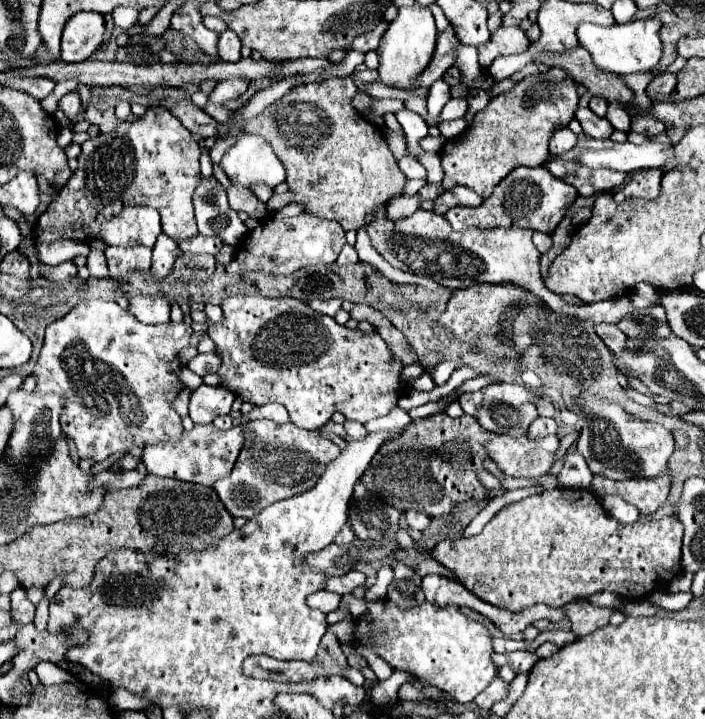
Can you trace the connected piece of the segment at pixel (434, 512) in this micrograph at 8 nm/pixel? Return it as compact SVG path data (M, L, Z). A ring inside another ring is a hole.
M444 412L420 418L414 420L400 438L392 438L392 442L380 446L380 454L372 458L360 480L372 494L382 496L384 502L400 512L420 510L430 518L444 518L446 522L452 518L452 522L456 522L454 510L464 504L474 504L486 492L478 472L484 470L484 460L488 458L484 442L494 436L494 432L484 430L478 420L468 414L450 418Z

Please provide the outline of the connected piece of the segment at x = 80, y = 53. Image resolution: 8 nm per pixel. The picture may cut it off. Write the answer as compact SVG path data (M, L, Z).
M78 12L74 14L62 32L62 60L82 62L94 54L106 32L104 16L98 12Z

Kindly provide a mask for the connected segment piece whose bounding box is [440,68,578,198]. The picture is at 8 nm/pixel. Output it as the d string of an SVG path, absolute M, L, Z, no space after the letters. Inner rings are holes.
M550 68L536 76L528 76L512 90L498 94L474 116L470 130L464 130L464 134L448 140L440 150L444 190L468 186L482 198L488 198L492 188L516 166L542 166L550 154L548 140L552 132L568 126L574 118L576 106L576 80L572 80L562 68Z

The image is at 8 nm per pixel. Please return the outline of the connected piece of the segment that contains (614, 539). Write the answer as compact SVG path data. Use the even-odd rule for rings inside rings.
M556 488L504 506L474 538L438 542L432 550L432 558L450 568L458 580L484 602L510 612L520 612L534 604L560 608L572 600L590 598L602 590L610 590L632 600L646 598L650 592L666 586L670 578L682 572L682 534L682 524L672 516L664 516L658 522L634 522L624 526L602 508L600 500L592 492Z

